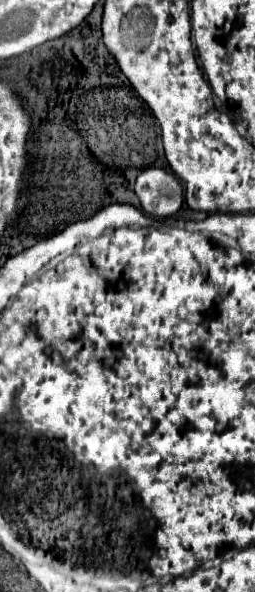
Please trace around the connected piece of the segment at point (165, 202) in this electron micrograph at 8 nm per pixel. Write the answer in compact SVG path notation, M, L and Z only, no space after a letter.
M146 169L136 179L136 195L142 199L142 209L154 217L174 215L184 201L180 181L164 169Z

